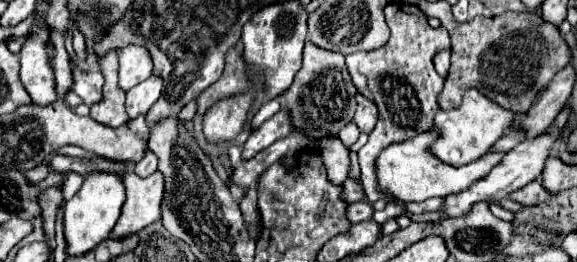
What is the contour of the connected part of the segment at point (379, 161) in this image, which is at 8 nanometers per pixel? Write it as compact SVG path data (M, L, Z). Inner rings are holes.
M425 132L425 134L413 136L411 140L395 142L395 144L389 144L387 148L383 148L383 152L375 158L379 192L383 192L385 196L391 196L393 200L399 200L399 202L423 202L425 198L431 198L431 196L455 194L455 192L461 192L463 188L467 188L469 184L473 184L475 180L481 180L483 176L487 176L487 172L495 164L499 164L499 160L503 158L503 154L489 152L487 156L481 156L479 160L475 160L467 166L455 168L455 166L443 164L439 158L435 158L427 150L431 140L435 140L435 138L437 138L435 132Z

